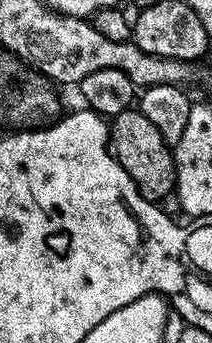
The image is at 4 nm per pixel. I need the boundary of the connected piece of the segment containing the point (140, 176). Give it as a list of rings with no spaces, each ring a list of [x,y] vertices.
[[[129,107],[124,113],[111,118],[110,121],[110,148],[116,162],[124,168],[126,175],[136,185],[136,190],[145,197],[147,201],[163,202],[163,197],[173,192],[176,179],[176,167],[174,164],[174,153],[169,142],[162,139],[162,135],[135,108]]]

